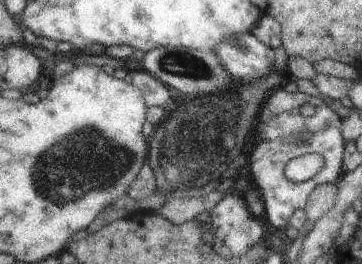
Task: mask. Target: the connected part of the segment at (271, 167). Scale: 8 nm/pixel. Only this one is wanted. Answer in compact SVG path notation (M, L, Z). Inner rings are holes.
M286 88L274 92L258 116L253 149L247 159L246 170L250 181L263 195L263 211L267 221L274 227L287 225L294 211L303 208L313 193L313 189L321 183L338 183L343 173L341 163L344 159L344 141L341 135L342 117L331 110L322 97L311 96L303 92L289 93ZM301 105L313 105L317 111L311 117L303 117L299 112ZM258 137L258 141L256 139ZM307 153L317 153L323 157L323 167L311 179L293 182L284 175L285 165Z

